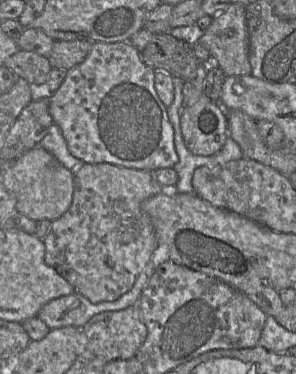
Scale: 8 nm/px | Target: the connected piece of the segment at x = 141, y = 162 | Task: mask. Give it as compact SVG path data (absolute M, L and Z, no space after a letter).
M129 41L93 43L92 48L84 61L66 72L62 84L50 95L49 98L49 113L52 117L53 123L61 130L69 152L74 157L80 159L83 163L109 163L126 168L146 170L153 173L155 170L160 168L174 167L179 160L174 144L174 129L168 118L167 107L160 100L156 92L155 72L155 70L143 62L140 51L137 50Z

